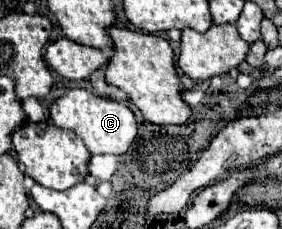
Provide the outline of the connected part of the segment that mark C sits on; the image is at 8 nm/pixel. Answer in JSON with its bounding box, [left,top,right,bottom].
[50,88,138,154]

